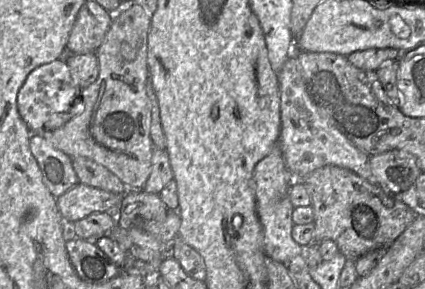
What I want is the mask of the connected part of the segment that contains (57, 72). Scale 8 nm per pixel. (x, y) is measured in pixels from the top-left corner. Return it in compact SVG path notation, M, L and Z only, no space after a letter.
M56 59L32 70L18 91L18 111L32 133L57 129L83 108L82 87L72 78L66 62Z

